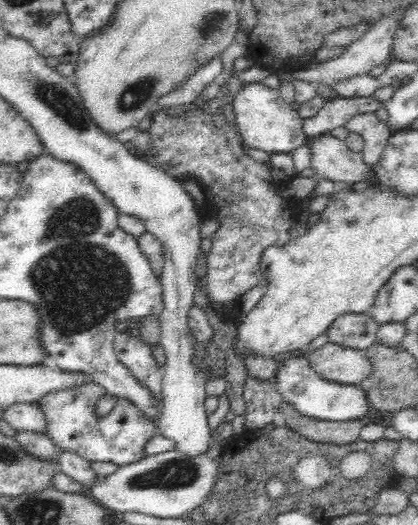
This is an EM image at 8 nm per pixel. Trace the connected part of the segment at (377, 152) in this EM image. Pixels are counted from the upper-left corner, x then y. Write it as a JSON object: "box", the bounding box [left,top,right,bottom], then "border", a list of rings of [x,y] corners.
{"box":[343,112,392,166],"border":[[[375,112],[358,113],[351,117],[343,127],[351,133],[359,133],[365,140],[364,148],[360,151],[363,162],[374,166],[379,161],[381,153],[391,138],[392,132],[386,127],[386,123],[380,121]]]}

